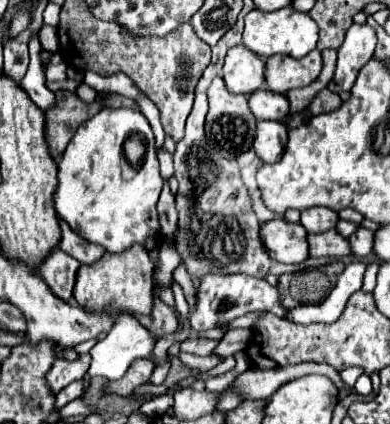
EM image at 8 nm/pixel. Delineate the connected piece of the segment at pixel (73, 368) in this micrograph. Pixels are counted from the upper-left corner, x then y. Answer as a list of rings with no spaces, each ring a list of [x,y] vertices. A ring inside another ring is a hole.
[[[79,354],[79,358],[73,360],[73,362],[57,356],[53,366],[51,366],[51,370],[47,372],[47,382],[49,382],[51,390],[57,394],[63,386],[71,384],[73,380],[83,378],[89,364],[91,364],[91,356],[89,354]]]

